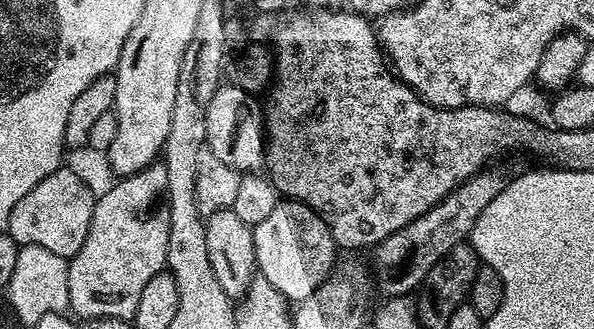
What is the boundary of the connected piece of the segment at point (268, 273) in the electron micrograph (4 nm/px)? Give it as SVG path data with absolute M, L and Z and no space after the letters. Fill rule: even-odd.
M278 201L274 211L253 228L253 244L257 271L290 301L311 297L321 282L329 278L335 267L333 258L339 254L327 225L309 208L308 203L296 201Z

